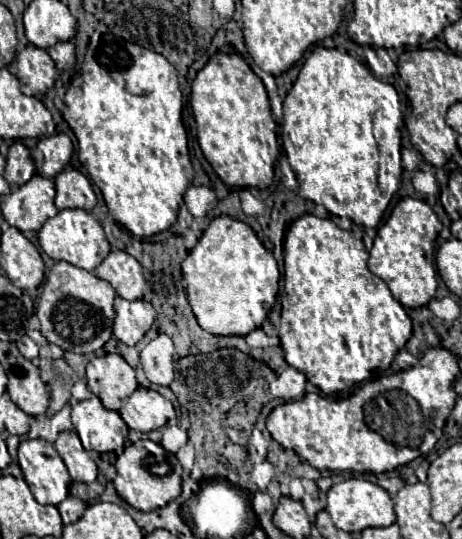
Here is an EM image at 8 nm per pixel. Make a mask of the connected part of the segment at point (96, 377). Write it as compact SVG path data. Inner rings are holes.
M106 353L102 357L94 357L86 365L88 387L100 397L106 409L118 411L124 401L138 389L138 381L134 369L124 361L124 357L116 353Z

